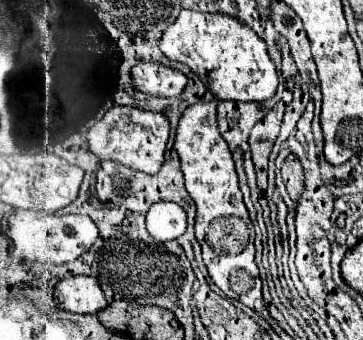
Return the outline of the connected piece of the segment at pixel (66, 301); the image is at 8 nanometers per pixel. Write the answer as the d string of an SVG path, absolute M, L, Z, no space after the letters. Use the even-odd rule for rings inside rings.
M77 275L65 277L55 287L55 301L59 309L71 313L97 313L107 307L105 295L95 277Z

